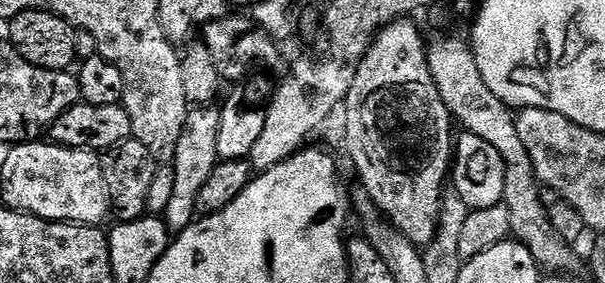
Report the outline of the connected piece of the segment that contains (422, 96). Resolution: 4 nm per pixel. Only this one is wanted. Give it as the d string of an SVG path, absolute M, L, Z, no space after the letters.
M402 17L388 23L367 49L357 67L355 81L343 104L345 111L345 151L361 178L360 186L370 195L380 214L419 249L428 247L439 225L442 196L455 159L454 120L431 77L426 36L421 36L414 20Z

